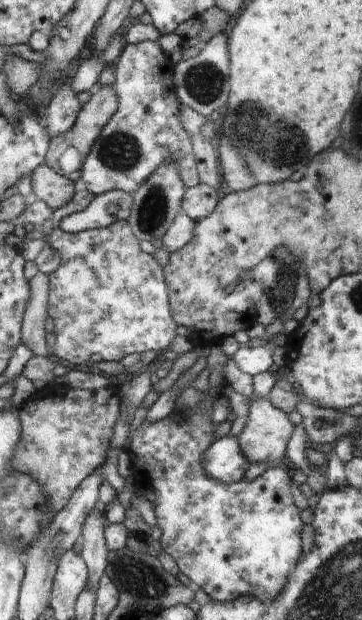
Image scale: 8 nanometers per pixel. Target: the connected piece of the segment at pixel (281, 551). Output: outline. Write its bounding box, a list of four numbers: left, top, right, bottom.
[128,412,303,602]

